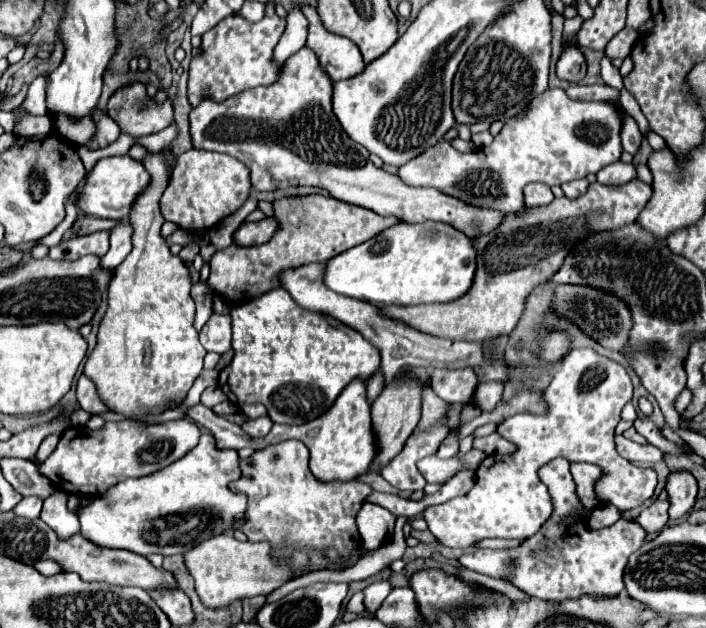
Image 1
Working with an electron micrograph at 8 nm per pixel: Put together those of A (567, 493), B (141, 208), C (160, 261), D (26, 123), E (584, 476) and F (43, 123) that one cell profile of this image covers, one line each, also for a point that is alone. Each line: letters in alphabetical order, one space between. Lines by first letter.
A
B C
D F
E

